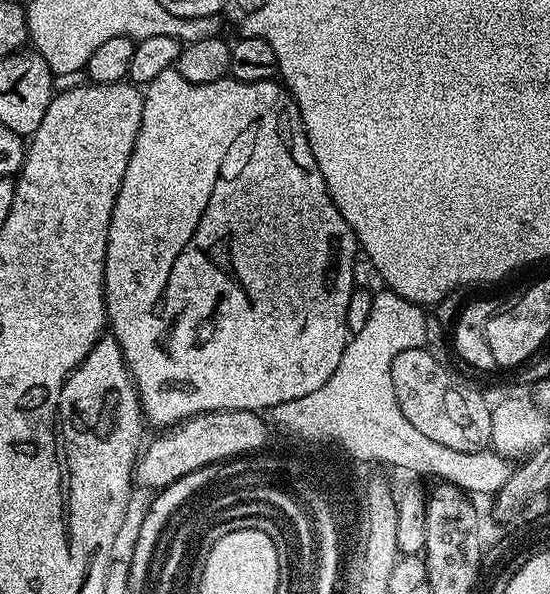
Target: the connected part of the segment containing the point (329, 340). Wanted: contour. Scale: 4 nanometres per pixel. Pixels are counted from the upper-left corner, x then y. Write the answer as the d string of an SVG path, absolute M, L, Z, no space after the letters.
M170 69L159 73L155 81L151 81L143 91L143 117L139 125L139 133L135 137L135 149L131 153L131 161L127 161L127 173L123 173L123 185L119 185L119 197L115 197L115 209L111 213L111 225L107 229L107 253L105 254L105 308L109 314L109 327L121 352L125 363L133 375L133 384L137 387L137 395L141 398L141 410L144 418L149 419L157 426L157 429L171 427L175 423L182 423L190 419L192 415L198 415L204 411L256 411L264 412L279 405L282 399L294 399L295 397L307 397L307 393L315 393L331 373L335 373L335 365L343 357L343 349L349 343L350 329L347 325L347 301L351 301L351 293L355 290L353 283L353 258L359 255L359 244L351 225L343 221L343 213L331 201L331 193L327 193L327 185L323 181L323 173L319 173L319 165L315 161L315 153L311 153L311 145L307 141L305 126L301 120L301 111L289 90L280 82L268 79L267 81L251 81L244 83L232 77L226 77L219 81L211 81L207 85L195 85L187 81L176 71Z

